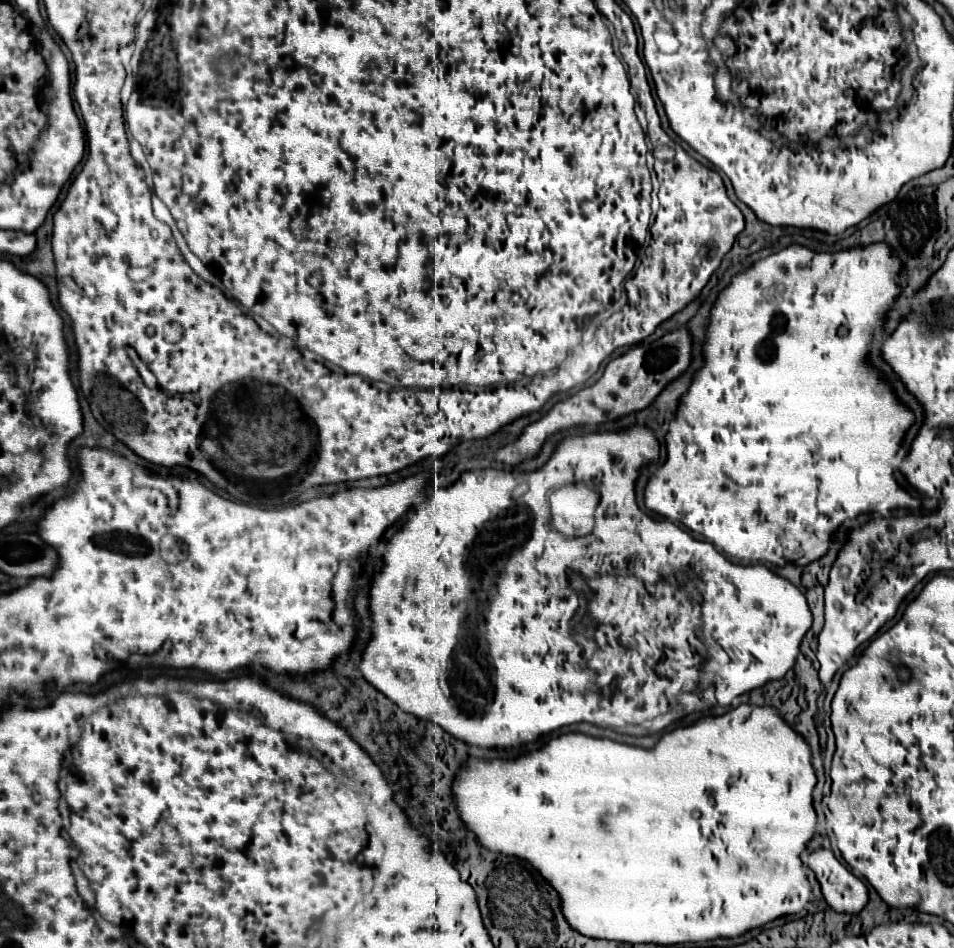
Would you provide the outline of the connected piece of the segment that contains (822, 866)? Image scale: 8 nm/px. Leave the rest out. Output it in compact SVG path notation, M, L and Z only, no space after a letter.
M815 850L813 854L805 856L805 862L815 872L821 884L823 898L835 912L857 914L867 906L867 886L857 876L853 876L839 860L835 860L833 852Z

